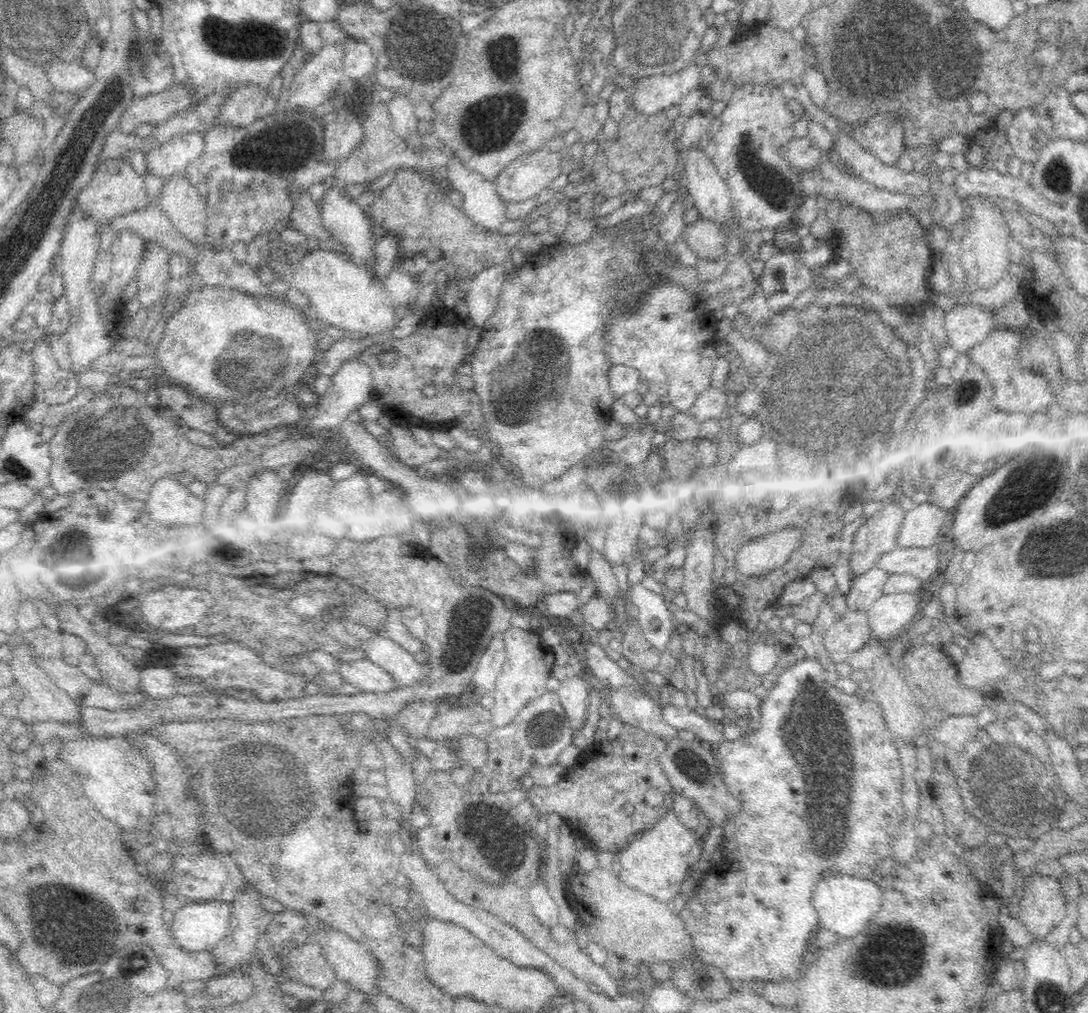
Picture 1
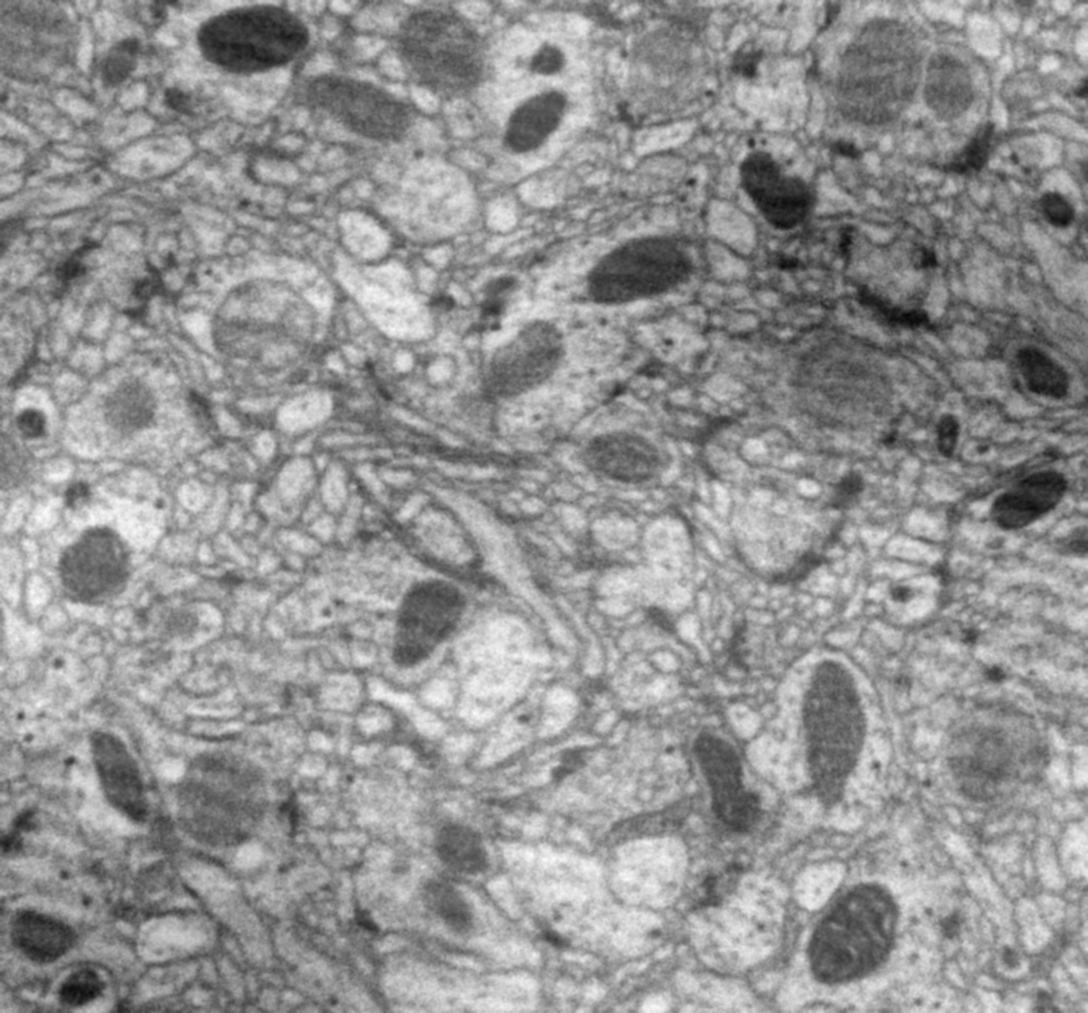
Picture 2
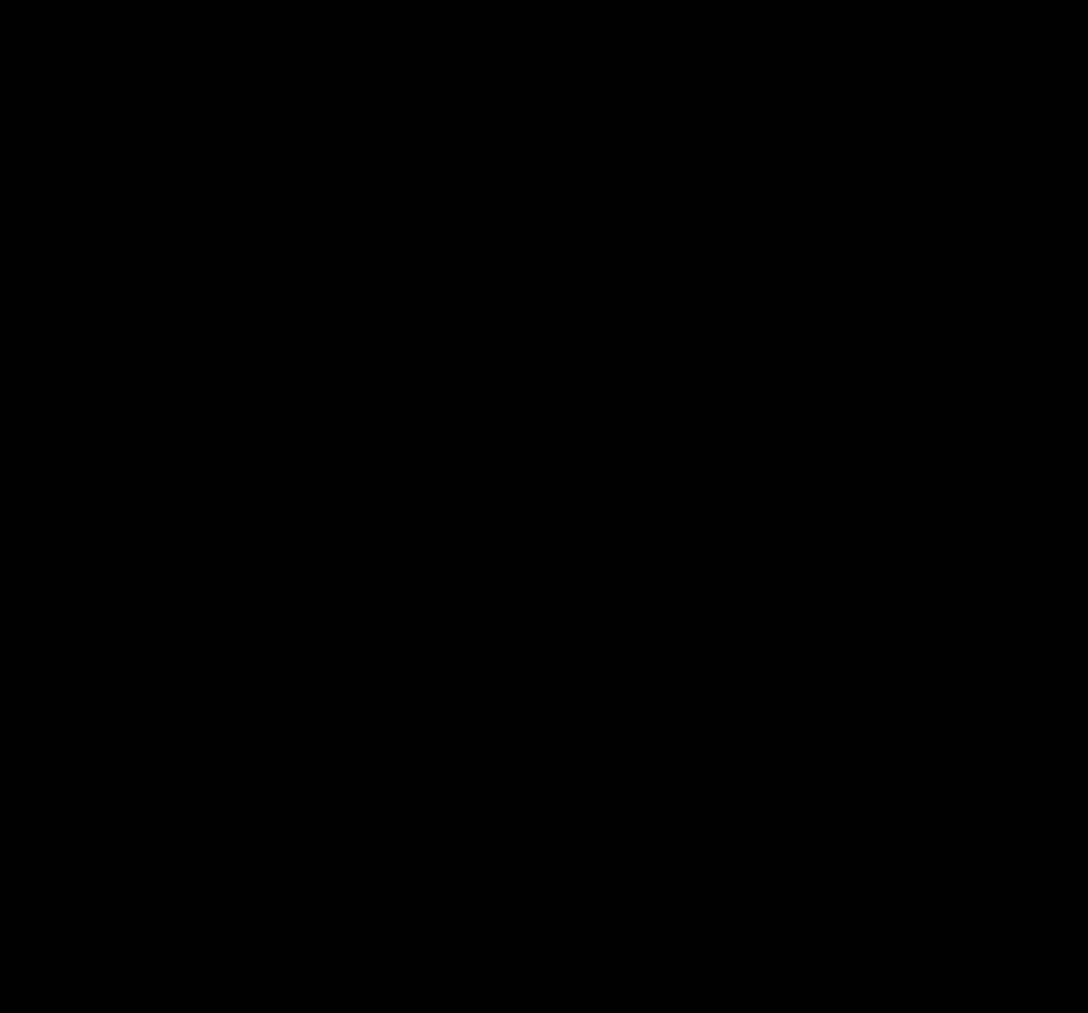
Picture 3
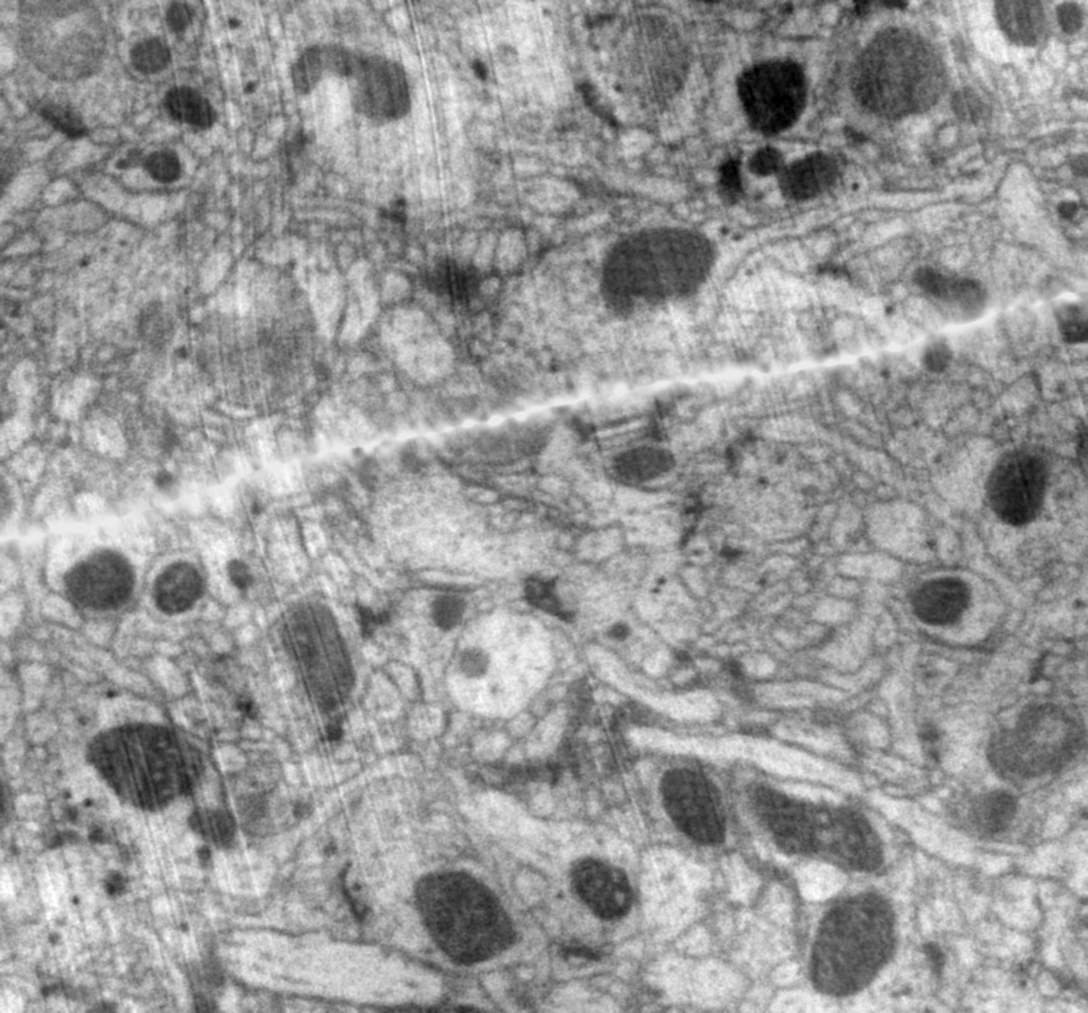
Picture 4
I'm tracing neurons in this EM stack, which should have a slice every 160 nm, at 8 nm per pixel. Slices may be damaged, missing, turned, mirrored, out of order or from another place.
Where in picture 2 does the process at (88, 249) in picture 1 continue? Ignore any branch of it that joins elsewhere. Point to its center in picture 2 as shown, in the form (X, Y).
(99, 319)

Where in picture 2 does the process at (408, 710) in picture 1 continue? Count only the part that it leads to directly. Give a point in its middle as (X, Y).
(373, 720)

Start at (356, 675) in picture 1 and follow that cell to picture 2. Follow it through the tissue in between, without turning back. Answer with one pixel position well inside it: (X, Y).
(344, 693)

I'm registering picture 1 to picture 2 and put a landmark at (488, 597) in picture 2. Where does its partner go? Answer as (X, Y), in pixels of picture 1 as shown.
(518, 602)

